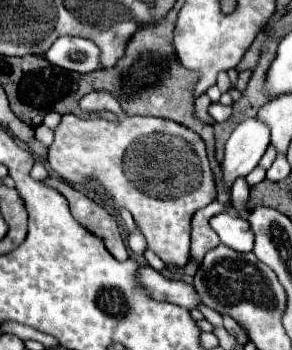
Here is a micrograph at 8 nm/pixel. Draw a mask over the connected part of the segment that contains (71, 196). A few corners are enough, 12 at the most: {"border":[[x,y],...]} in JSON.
{"border":[[61,178],[59,188],[77,222],[101,238],[105,248],[127,260],[129,252],[113,216]]}

